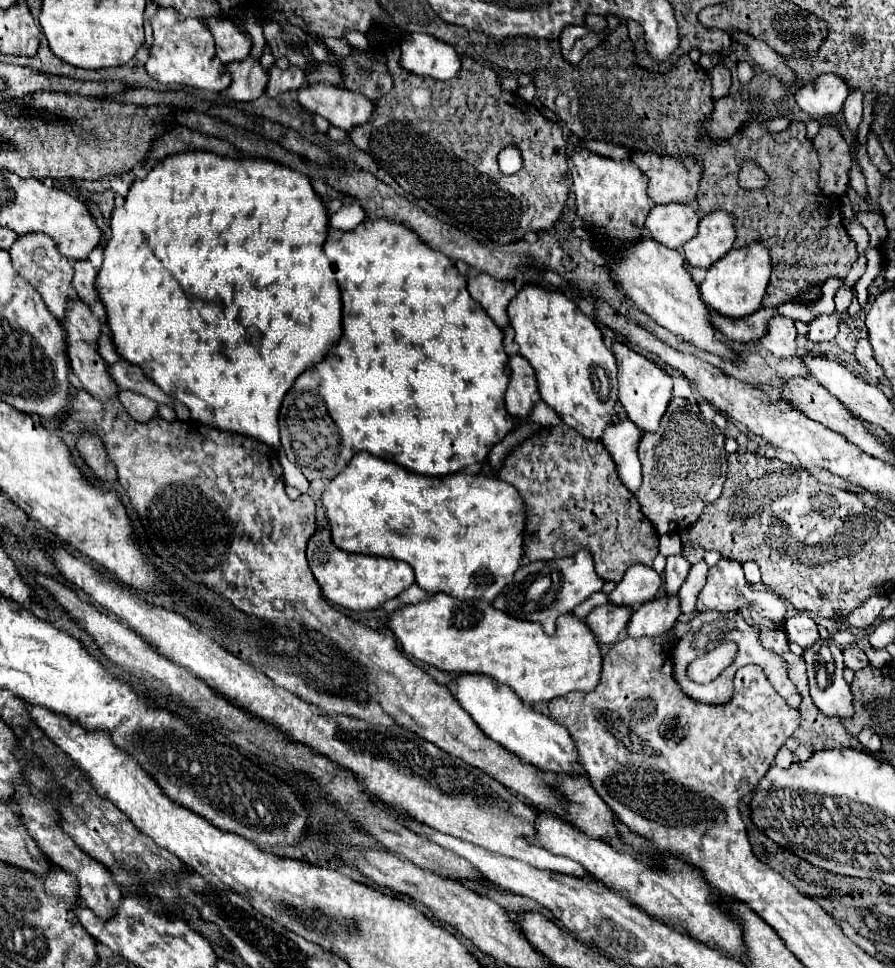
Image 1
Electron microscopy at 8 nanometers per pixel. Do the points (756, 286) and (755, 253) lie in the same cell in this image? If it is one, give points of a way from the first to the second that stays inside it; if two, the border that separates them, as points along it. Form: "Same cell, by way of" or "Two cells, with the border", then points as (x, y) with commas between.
Same cell, by way of (754, 270)

